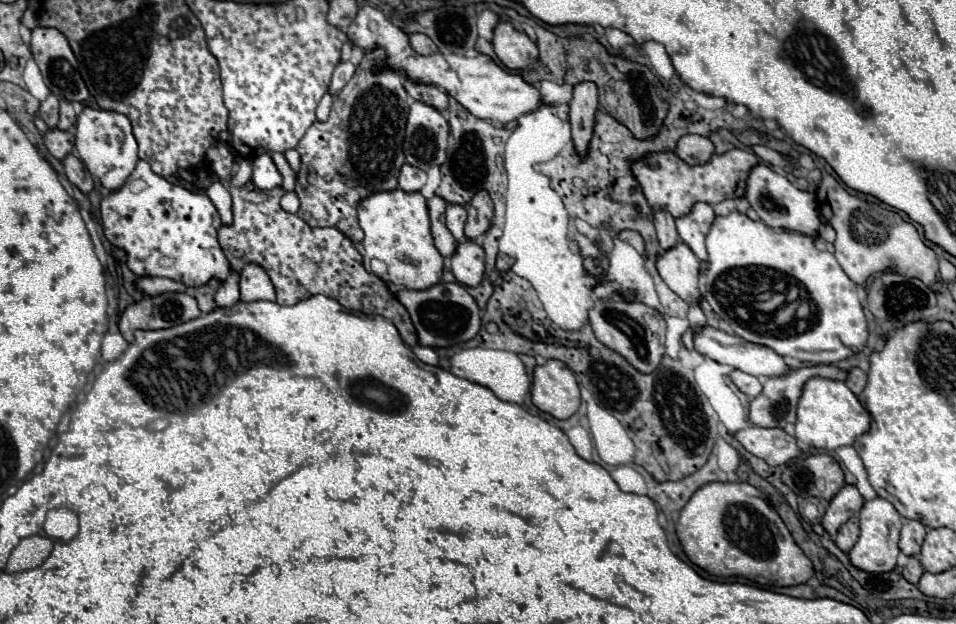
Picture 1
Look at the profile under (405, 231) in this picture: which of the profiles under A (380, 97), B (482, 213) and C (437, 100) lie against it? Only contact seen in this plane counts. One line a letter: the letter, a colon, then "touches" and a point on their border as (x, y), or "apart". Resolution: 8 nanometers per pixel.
A: touches (357, 206)
B: apart
C: apart

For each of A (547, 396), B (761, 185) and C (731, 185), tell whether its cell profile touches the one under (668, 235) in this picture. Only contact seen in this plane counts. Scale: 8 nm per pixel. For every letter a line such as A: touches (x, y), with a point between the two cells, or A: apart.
A: apart
B: apart
C: touches (666, 210)

